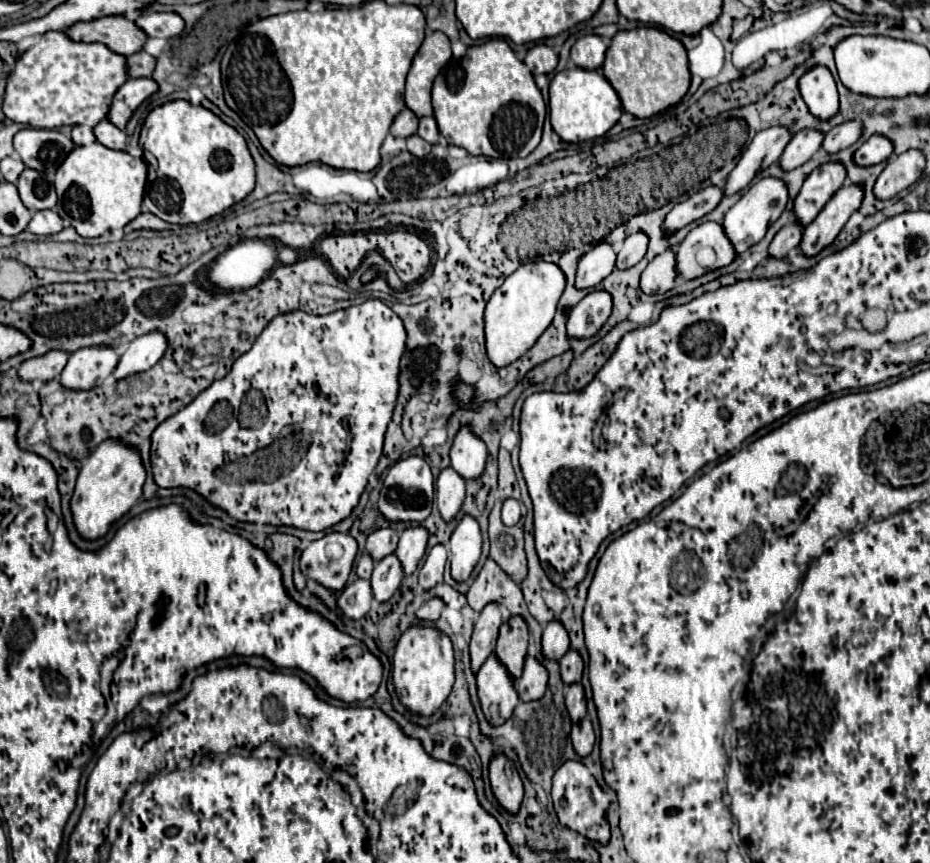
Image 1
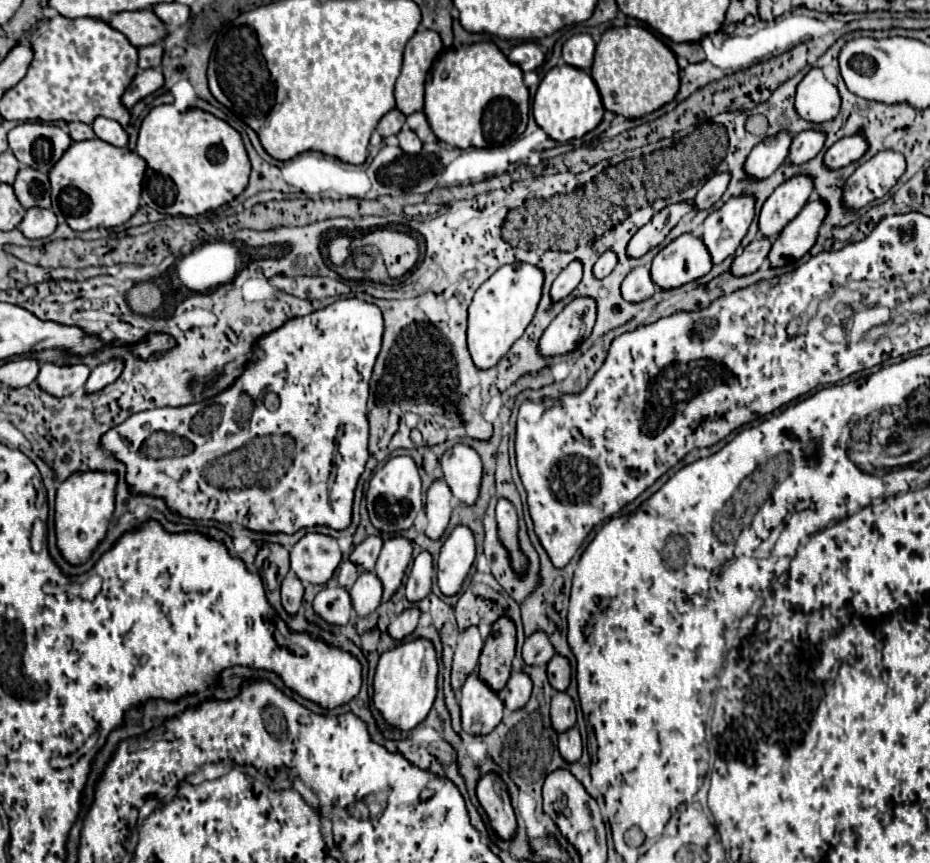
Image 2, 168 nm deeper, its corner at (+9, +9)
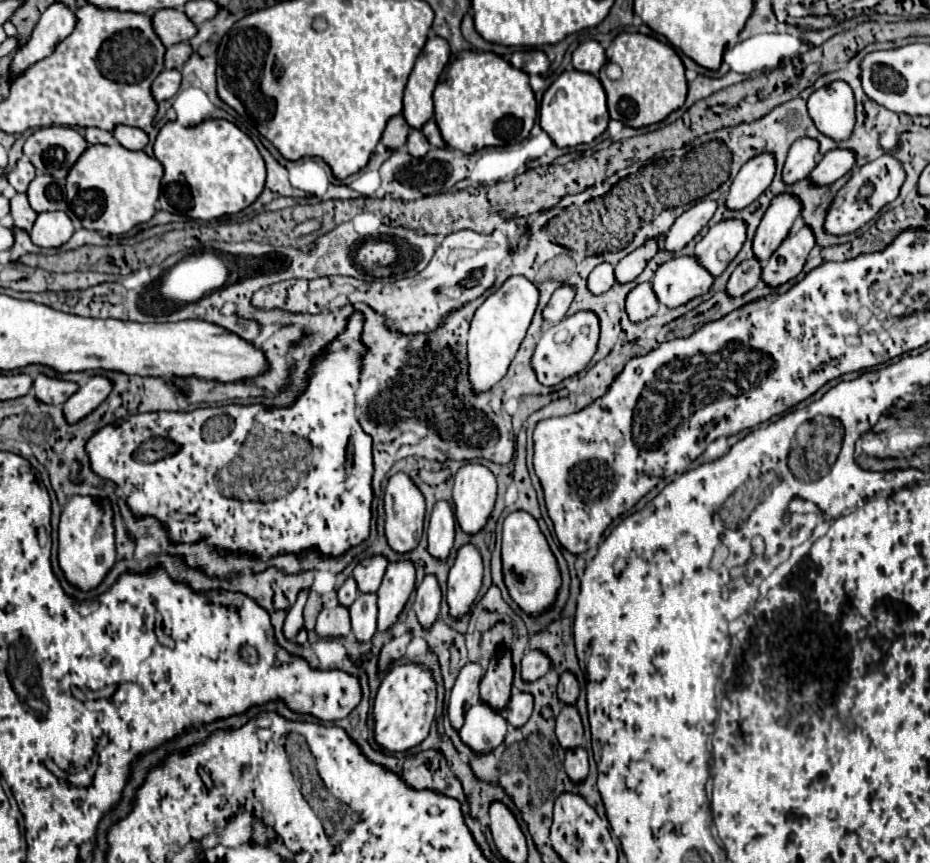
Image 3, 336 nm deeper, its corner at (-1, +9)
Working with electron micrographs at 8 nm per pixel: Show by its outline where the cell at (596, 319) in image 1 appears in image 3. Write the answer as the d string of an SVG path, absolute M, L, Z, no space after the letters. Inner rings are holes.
M576 312L572 316L566 316L562 322L546 328L534 348L532 362L530 362L538 382L544 386L556 386L564 378L582 372L596 352L598 334L600 334L600 322L594 312Z

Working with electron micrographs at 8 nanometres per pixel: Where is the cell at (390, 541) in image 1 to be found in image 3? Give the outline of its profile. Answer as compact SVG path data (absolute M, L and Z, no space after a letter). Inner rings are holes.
M372 556L372 558L362 560L354 568L354 574L352 574L358 584L358 590L364 594L374 594L380 588L386 566L388 566L388 562L382 556Z

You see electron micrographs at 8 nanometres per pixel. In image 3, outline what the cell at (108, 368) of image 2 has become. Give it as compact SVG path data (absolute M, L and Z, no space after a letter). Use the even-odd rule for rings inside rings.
M92 376L84 386L78 388L74 396L70 396L70 400L66 400L64 404L66 420L70 420L70 424L76 424L78 420L82 420L82 416L88 416L98 404L102 404L110 390L112 386L106 378Z

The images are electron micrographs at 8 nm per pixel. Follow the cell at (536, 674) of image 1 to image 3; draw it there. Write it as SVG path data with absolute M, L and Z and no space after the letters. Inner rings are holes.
M516 692L512 694L510 702L508 702L508 708L504 710L504 720L514 726L514 728L520 728L526 724L526 720L530 718L530 712L532 712L532 704L534 704L534 698L530 694L524 694L524 692Z

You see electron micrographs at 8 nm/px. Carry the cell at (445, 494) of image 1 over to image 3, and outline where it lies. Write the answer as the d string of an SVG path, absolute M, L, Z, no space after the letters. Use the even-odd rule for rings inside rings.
M436 502L430 526L428 526L428 552L436 560L446 560L450 556L452 544L454 544L454 512L448 502Z

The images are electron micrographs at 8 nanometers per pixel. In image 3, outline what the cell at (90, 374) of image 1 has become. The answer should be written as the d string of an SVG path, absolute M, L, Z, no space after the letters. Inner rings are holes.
M38 376L34 378L34 384L32 384L32 392L36 400L42 400L44 404L54 404L54 406L62 406L76 390L78 390L78 384L58 380L58 378L48 378L48 376Z

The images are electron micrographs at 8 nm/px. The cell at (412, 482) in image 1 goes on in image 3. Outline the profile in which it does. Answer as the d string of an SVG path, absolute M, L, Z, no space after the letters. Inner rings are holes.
M396 474L390 478L384 508L388 546L398 554L412 552L422 538L426 506L424 496L406 474Z

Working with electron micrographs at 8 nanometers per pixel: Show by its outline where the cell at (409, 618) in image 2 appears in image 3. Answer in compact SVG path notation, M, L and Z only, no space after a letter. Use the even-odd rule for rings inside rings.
M406 632L404 636L398 636L398 638L392 638L386 646L382 646L380 650L380 656L378 656L378 672L384 674L392 662L400 660L404 656L404 650L410 642L410 634Z

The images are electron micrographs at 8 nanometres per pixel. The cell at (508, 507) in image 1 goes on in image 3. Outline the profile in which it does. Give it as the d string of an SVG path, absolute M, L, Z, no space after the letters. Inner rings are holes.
M512 512L504 520L502 530L502 574L510 598L530 616L540 616L556 602L558 588L562 584L556 556L552 554L538 522L528 512Z

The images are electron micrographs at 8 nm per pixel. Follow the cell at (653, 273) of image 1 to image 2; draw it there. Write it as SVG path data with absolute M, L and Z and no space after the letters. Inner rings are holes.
M646 266L634 268L622 282L622 296L628 302L640 302L654 294L656 284L652 284L650 270Z

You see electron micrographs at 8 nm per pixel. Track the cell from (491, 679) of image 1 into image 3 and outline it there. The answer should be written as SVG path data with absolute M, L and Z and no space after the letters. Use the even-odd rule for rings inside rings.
M478 702L466 712L466 722L460 730L460 740L474 752L486 754L502 744L508 722L488 704Z

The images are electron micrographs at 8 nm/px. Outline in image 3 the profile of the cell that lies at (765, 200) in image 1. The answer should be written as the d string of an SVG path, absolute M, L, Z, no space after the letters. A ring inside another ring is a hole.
M724 220L708 230L696 244L694 256L714 278L720 276L734 260L746 240L746 224L742 220Z

